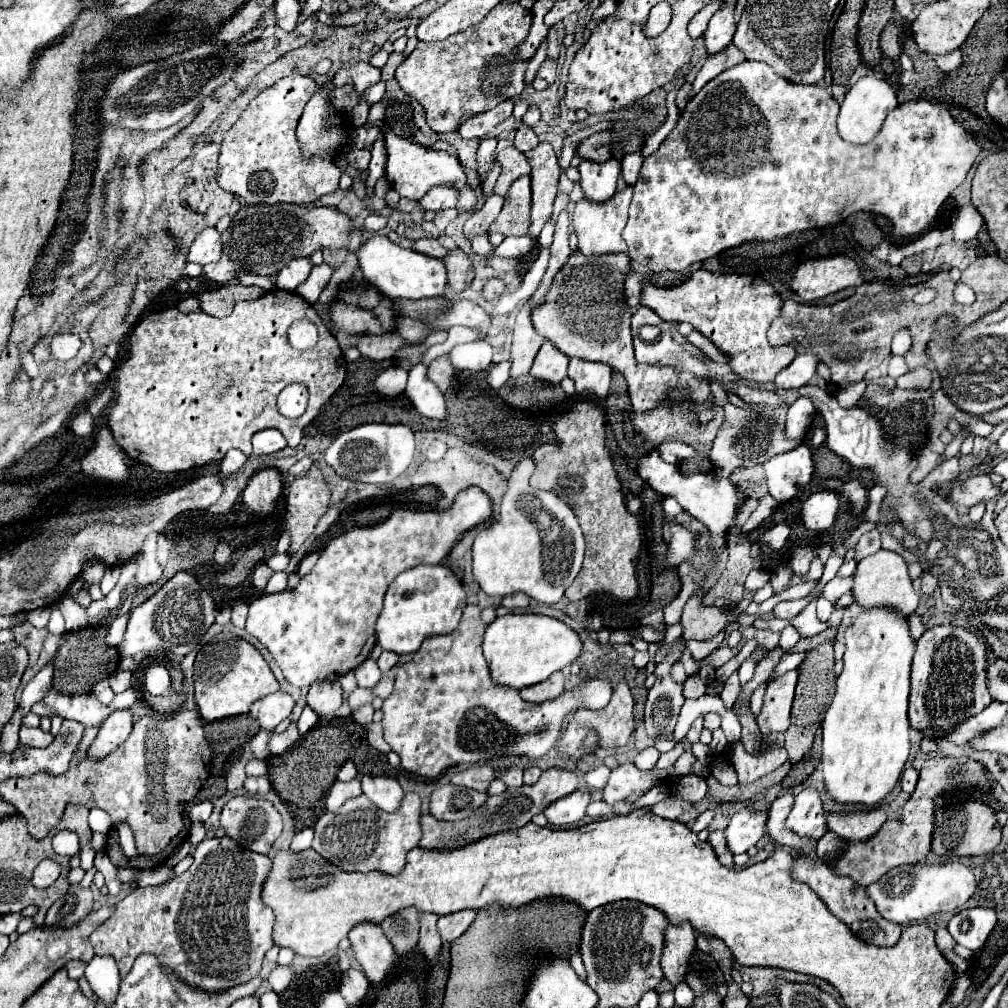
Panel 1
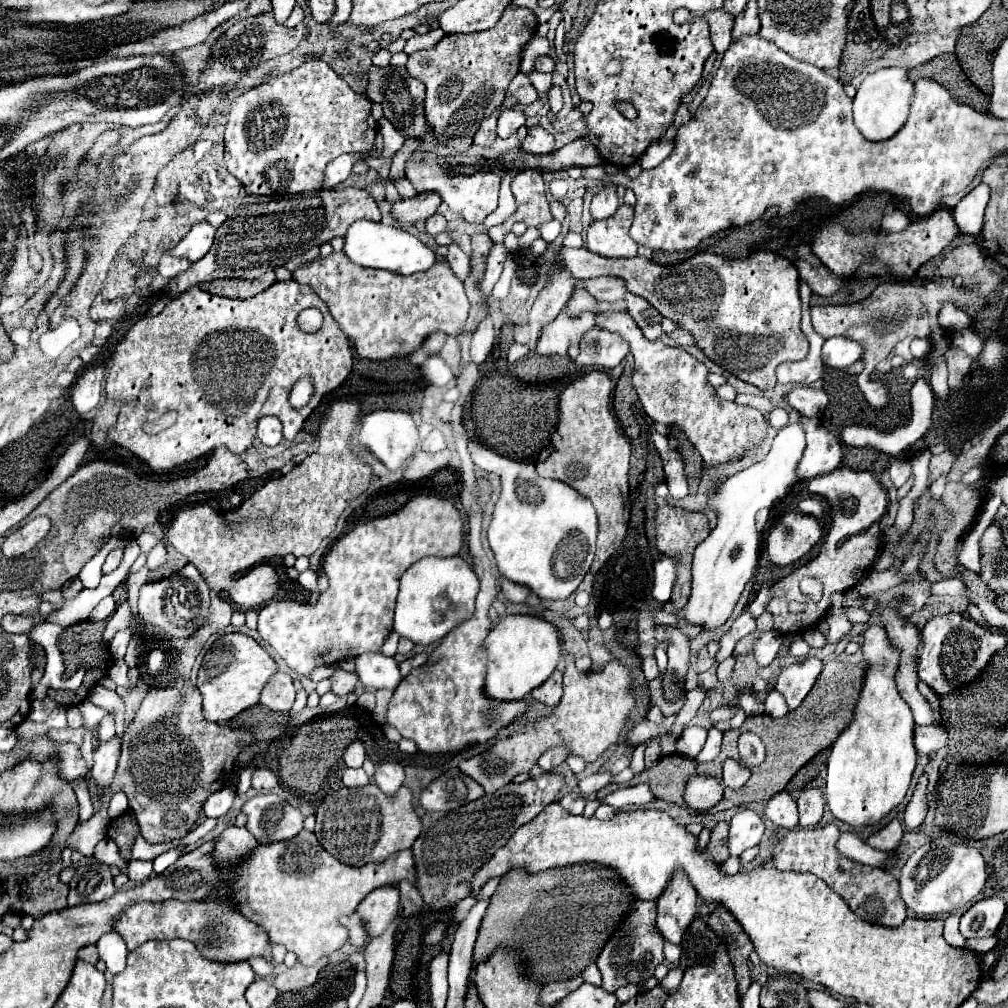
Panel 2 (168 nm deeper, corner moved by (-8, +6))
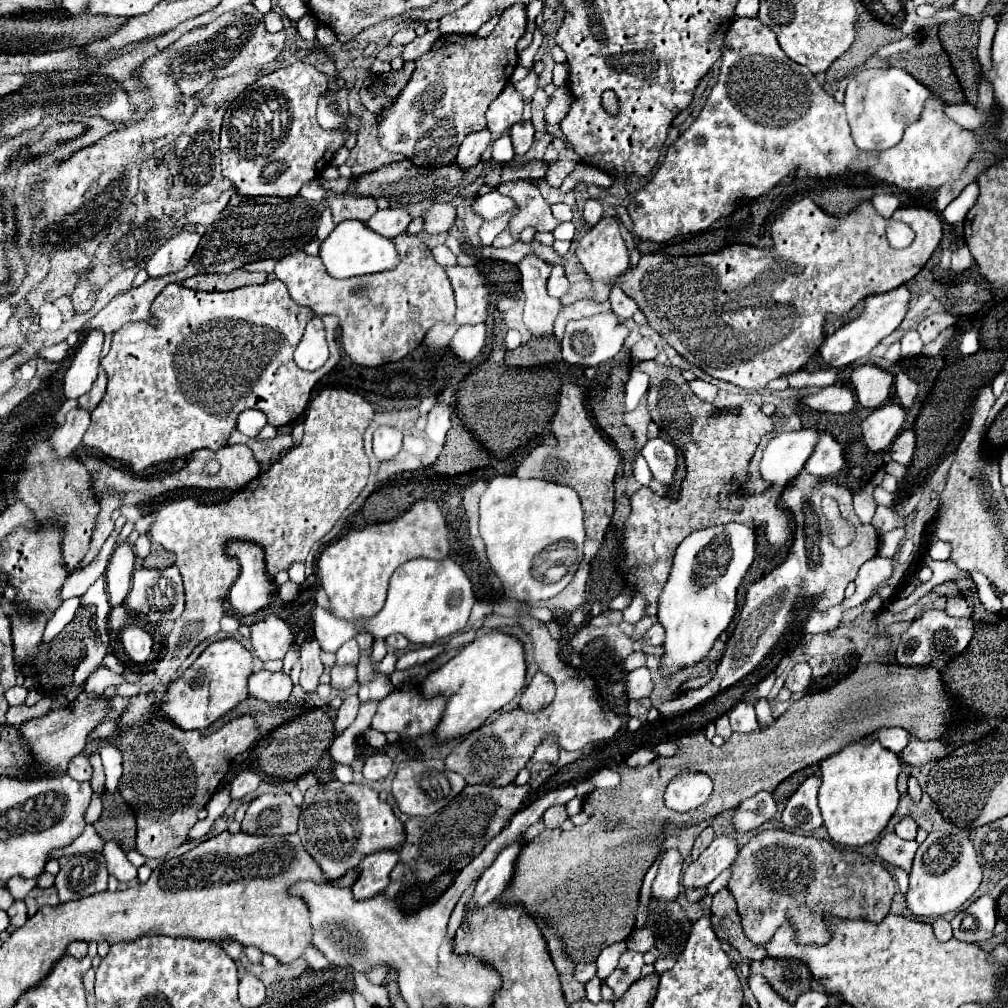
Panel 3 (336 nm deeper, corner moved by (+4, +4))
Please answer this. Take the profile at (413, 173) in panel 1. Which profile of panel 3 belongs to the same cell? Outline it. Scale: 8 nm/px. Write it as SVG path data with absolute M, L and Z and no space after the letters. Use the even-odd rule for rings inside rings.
M492 190L484 196L480 196L476 200L474 208L484 220L494 220L494 218L510 212L514 208L514 200L508 198L508 196L502 196L498 190Z

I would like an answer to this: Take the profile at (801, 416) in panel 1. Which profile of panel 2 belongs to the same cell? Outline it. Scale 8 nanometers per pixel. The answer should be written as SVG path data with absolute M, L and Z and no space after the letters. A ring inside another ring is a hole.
M796 420L778 432L764 460L738 474L718 478L716 484L706 492L708 508L716 514L716 528L694 550L692 594L684 606L684 616L690 624L716 628L730 618L746 582L752 576L756 556L760 552L760 536L754 522L756 512L762 506L776 504L790 492L796 482L796 464L804 452L804 446L804 426L800 420Z

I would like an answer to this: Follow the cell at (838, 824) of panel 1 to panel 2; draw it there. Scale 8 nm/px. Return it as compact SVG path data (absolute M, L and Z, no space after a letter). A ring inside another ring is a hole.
M894 818L890 824L886 824L882 830L874 832L872 836L866 838L866 844L876 848L876 850L896 850L902 846L902 822L898 818Z

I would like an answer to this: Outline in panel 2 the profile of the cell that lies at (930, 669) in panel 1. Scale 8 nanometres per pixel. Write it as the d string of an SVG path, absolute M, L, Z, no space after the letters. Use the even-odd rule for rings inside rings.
M946 614L928 620L922 628L922 638L924 652L920 656L918 678L926 682L936 692L936 696L964 690L964 686L976 682L976 678L980 678L980 674L984 672L984 666L988 666L988 662L992 660L992 656L1000 654L1000 650L1004 650L1006 646L1004 634L982 628L974 620L964 618L962 614Z

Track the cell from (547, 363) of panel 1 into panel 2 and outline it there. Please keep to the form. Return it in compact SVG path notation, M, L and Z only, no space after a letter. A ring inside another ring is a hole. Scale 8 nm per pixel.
M562 312L550 326L544 328L536 352L540 356L566 356L572 344L580 344L580 338L586 330L584 320L574 322L566 312Z

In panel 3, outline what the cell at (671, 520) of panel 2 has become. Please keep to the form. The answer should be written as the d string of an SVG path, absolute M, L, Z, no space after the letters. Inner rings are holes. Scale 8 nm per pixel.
M654 360L638 362L638 368L650 374L648 410L654 424L674 440L686 460L686 478L678 500L660 497L650 488L642 487L630 497L631 512L624 522L622 580L646 600L646 616L656 616L658 594L668 580L674 550L690 532L728 522L748 524L748 528L758 528L766 522L766 512L776 506L782 488L768 488L762 494L750 496L740 494L740 490L758 444L768 432L774 432L784 418L782 414L766 416L754 402L744 402L738 414L720 412L712 416L712 404L702 402L690 392L680 368L662 368Z

